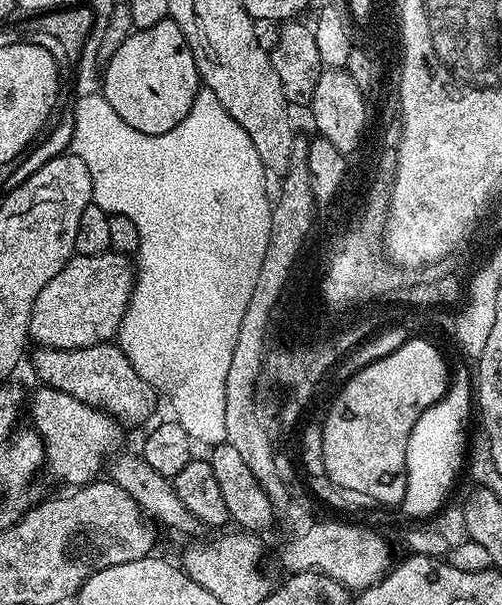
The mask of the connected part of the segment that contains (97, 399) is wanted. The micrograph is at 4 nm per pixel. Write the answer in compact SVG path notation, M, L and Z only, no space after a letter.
M102 342L89 348L76 350L36 349L35 374L44 386L51 386L93 408L103 410L120 423L143 422L155 410L156 391L129 364L129 356L117 344Z

